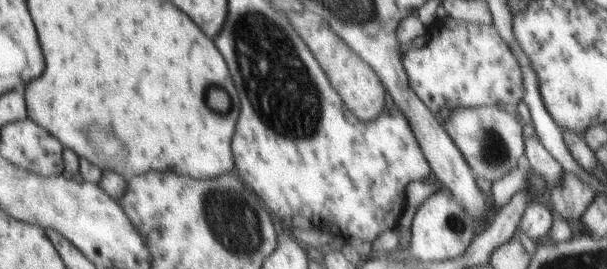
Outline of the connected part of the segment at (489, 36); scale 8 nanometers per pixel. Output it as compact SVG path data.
M448 16L444 18L437 18L438 26L432 30L432 26L426 29L426 32L430 30L430 42L418 50L416 48L409 48L406 52L403 52L401 61L406 64L405 71L407 81L409 82L410 88L418 94L418 98L422 98L422 102L426 102L426 106L431 111L436 112L439 108L446 107L448 110L457 108L476 108L479 106L496 106L498 108L506 108L512 110L516 103L521 100L524 96L524 82L521 78L521 69L518 66L517 59L514 58L513 51L509 49L509 46L505 43L500 35L500 32L493 25L483 25L478 23L471 23L466 20L451 19Z

